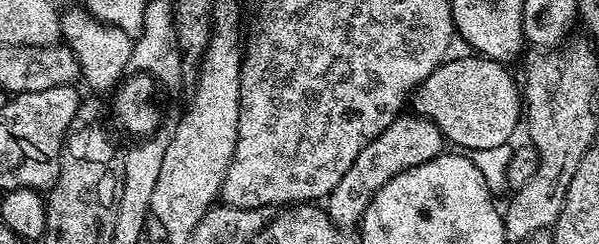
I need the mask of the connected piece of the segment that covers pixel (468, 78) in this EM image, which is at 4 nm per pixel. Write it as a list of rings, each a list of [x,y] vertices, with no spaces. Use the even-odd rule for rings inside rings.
[[[481,56],[443,62],[419,84],[412,95],[413,113],[432,120],[451,147],[463,151],[507,145],[524,118],[520,86],[501,62]]]

